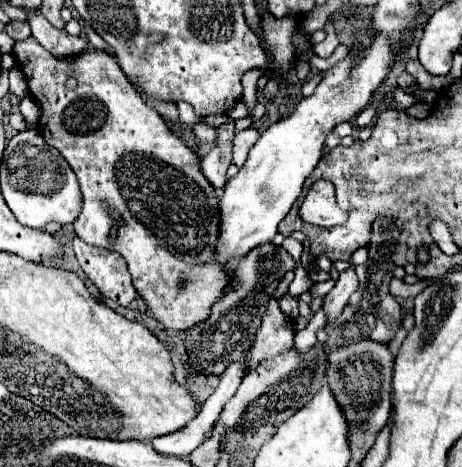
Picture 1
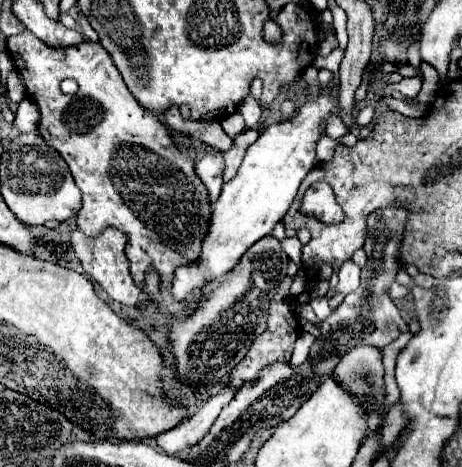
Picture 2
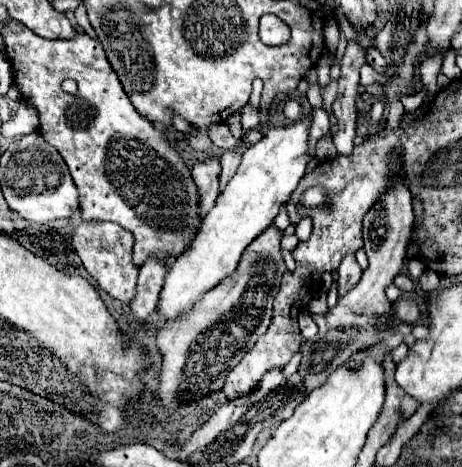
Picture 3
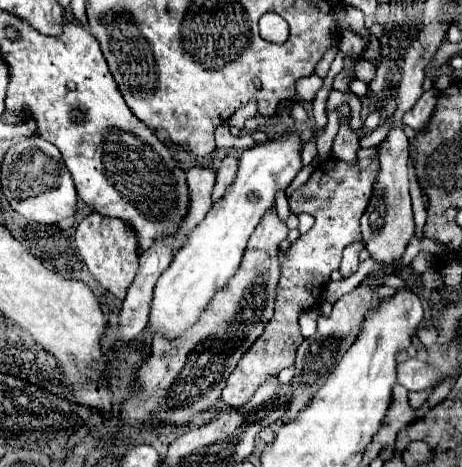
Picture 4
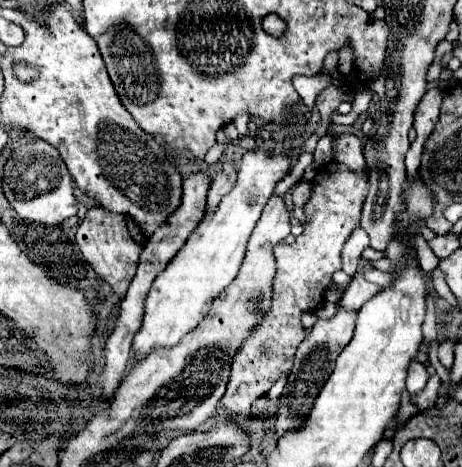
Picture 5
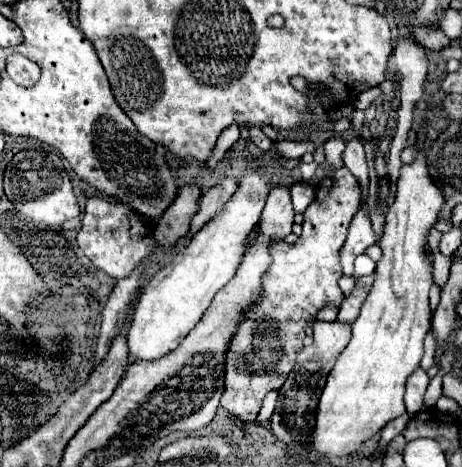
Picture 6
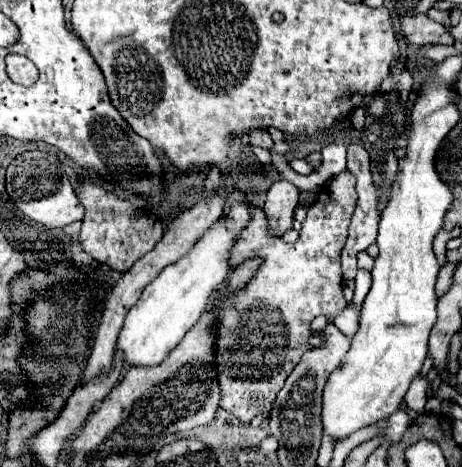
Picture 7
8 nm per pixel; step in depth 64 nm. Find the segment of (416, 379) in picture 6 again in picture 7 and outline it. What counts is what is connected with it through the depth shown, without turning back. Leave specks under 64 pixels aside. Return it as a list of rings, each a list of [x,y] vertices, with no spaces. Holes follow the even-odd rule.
[[[416,378],[416,380],[410,384],[404,400],[406,400],[408,408],[418,410],[418,412],[424,412],[424,404],[426,404],[426,380]]]

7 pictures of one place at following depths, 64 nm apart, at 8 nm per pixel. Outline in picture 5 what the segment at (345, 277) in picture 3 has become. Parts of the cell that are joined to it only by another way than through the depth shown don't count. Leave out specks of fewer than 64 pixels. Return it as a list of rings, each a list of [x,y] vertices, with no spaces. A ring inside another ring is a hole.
[[[362,226],[356,228],[356,232],[352,232],[352,236],[348,238],[348,242],[344,244],[344,250],[342,250],[342,264],[344,264],[344,272],[346,274],[354,274],[356,272],[356,264],[358,264],[358,258],[360,254],[364,252],[364,248],[370,246],[370,236],[364,232]]]

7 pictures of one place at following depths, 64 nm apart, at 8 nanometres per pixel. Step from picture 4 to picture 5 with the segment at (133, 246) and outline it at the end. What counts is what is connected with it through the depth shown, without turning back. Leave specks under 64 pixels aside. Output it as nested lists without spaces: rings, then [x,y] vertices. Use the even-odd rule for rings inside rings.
[[[92,206],[78,226],[76,244],[84,260],[98,272],[98,276],[104,278],[118,296],[124,296],[126,288],[130,286],[136,274],[140,252],[144,250],[146,244],[146,236],[140,230],[140,226],[130,216],[108,212],[102,206]]]

